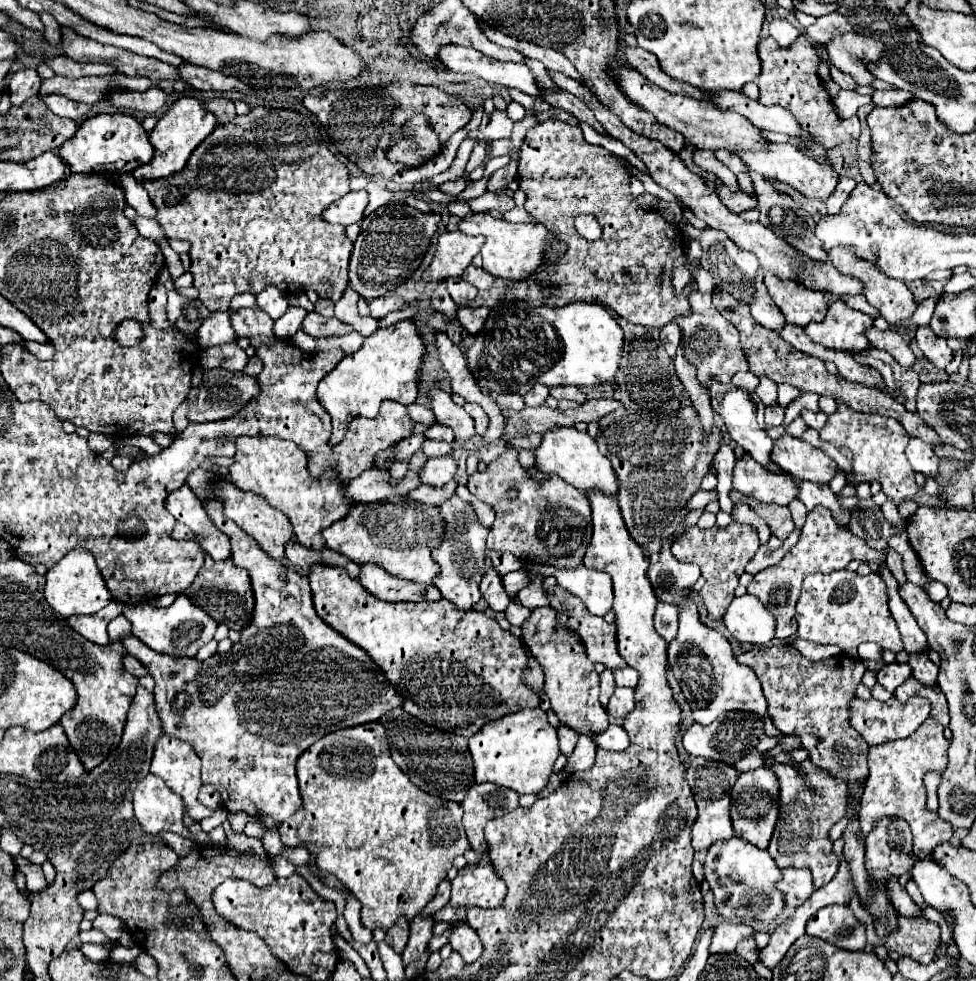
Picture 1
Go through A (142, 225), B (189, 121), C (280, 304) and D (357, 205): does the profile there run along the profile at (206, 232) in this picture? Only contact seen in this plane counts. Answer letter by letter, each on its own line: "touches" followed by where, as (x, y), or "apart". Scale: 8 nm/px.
A: touches (161, 227)
B: touches (186, 160)
C: touches (272, 285)
D: touches (328, 205)

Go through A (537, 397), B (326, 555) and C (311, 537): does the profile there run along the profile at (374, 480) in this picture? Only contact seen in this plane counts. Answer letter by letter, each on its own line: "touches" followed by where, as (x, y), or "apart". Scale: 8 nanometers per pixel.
A: apart
B: apart
C: touches (345, 494)

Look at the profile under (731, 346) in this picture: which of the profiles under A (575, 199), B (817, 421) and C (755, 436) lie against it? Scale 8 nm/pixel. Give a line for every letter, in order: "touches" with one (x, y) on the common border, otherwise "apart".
A: touches (690, 307)
B: apart
C: touches (717, 381)

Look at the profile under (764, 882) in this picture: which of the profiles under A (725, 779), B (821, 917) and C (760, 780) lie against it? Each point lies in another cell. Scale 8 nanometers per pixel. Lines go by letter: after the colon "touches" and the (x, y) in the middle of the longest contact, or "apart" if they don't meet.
A: touches (719, 840)
B: apart
C: touches (749, 842)

